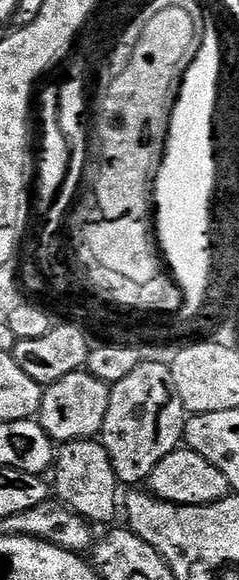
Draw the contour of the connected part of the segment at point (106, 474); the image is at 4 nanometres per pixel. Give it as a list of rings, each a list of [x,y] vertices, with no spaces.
[[[72,440],[63,445],[54,460],[54,494],[60,503],[74,510],[79,516],[84,516],[93,526],[99,524],[111,525],[116,516],[116,498],[120,483],[114,474],[113,464],[101,441]]]

